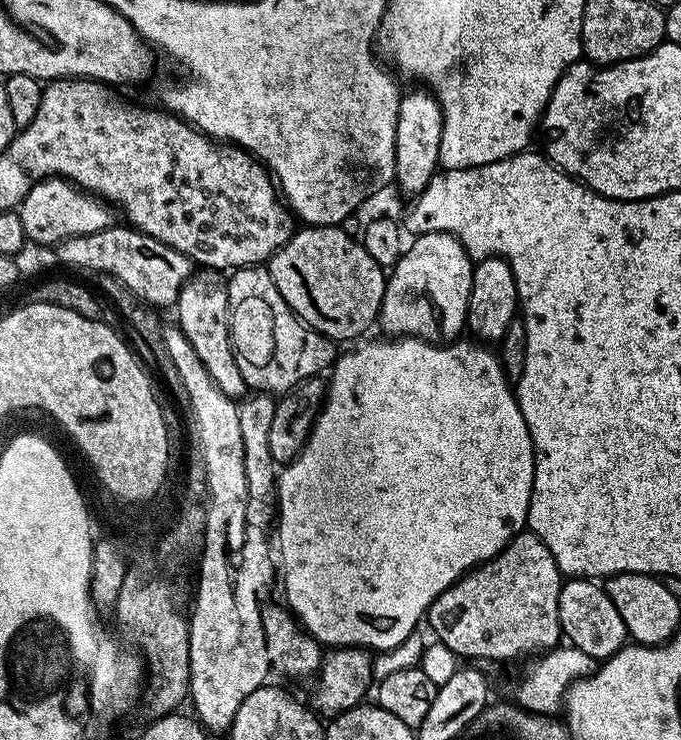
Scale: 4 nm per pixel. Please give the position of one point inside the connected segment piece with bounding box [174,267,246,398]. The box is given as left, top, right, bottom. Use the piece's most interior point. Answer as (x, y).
(203, 305)

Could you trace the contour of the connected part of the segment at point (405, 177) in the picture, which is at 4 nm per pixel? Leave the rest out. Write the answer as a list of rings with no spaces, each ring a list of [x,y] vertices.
[[[416,86],[413,92],[405,91],[398,106],[398,126],[394,130],[395,187],[415,194],[426,190],[430,178],[440,168],[440,147],[444,115],[435,95],[427,87]]]

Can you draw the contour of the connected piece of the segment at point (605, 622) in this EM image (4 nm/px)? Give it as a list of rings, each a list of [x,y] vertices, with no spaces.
[[[568,578],[561,583],[558,594],[558,618],[563,639],[569,645],[582,654],[590,654],[598,662],[603,662],[625,647],[629,639],[626,630],[626,622],[622,622],[622,614],[614,606],[614,602],[608,597],[607,591],[600,588],[592,578]]]

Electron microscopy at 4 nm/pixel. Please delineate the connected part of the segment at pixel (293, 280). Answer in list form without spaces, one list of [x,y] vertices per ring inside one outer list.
[[[304,226],[301,229],[301,232],[300,229],[293,231],[284,247],[267,261],[266,267],[274,278],[274,286],[278,286],[278,294],[282,294],[286,306],[290,306],[297,318],[333,342],[352,340],[355,336],[362,335],[371,324],[377,323],[384,297],[385,269],[374,262],[370,254],[366,254],[363,243],[357,237],[355,240],[350,233],[343,232],[343,227]]]

